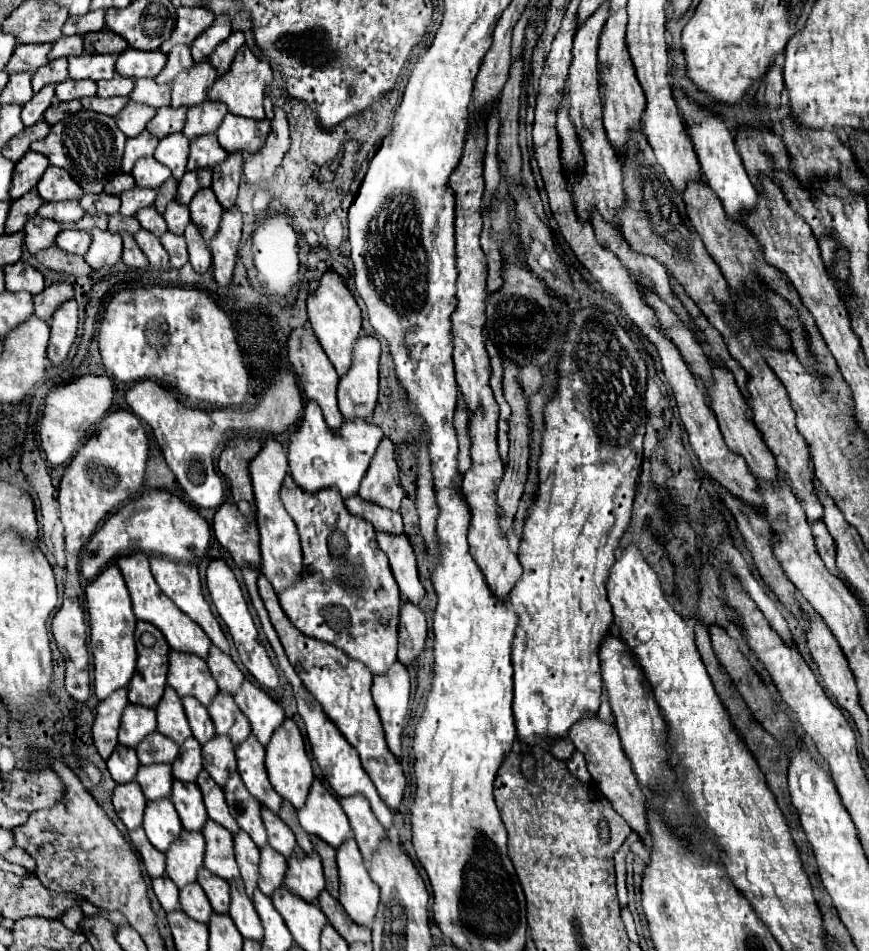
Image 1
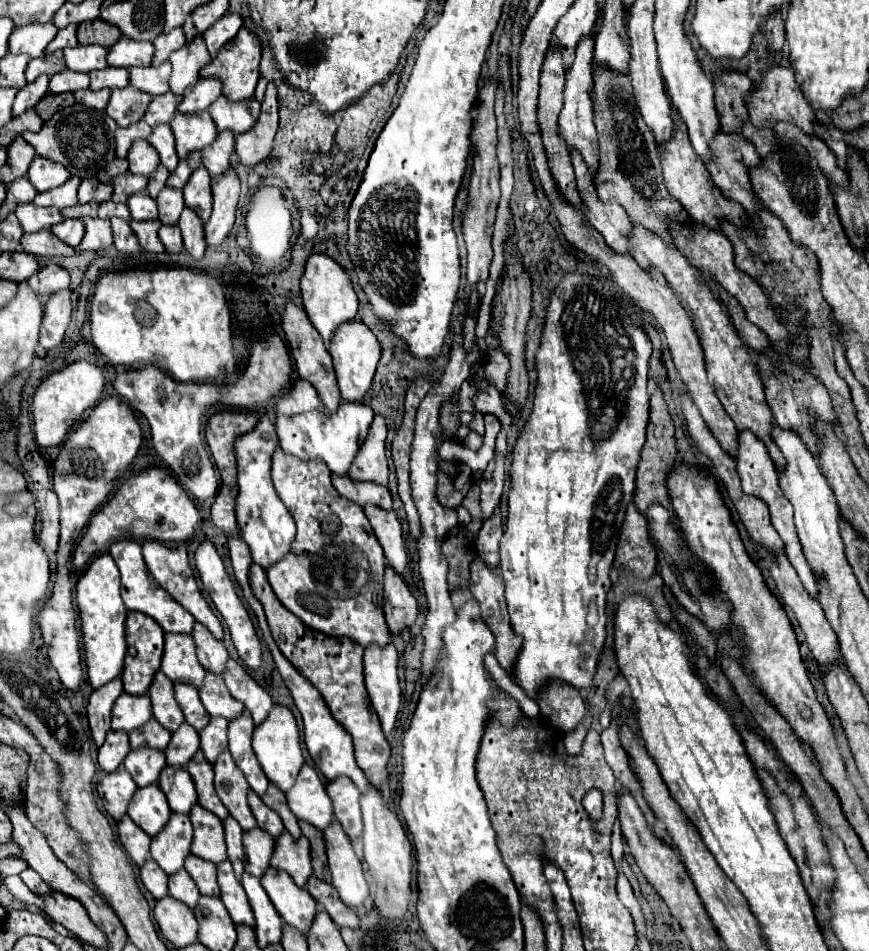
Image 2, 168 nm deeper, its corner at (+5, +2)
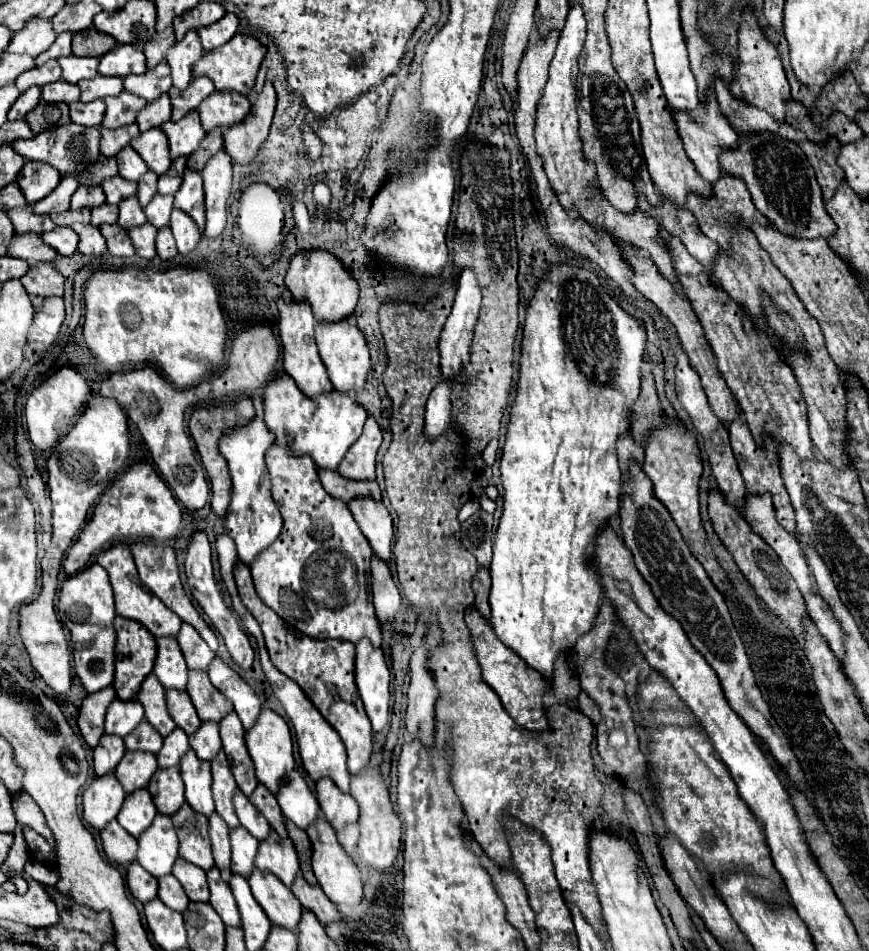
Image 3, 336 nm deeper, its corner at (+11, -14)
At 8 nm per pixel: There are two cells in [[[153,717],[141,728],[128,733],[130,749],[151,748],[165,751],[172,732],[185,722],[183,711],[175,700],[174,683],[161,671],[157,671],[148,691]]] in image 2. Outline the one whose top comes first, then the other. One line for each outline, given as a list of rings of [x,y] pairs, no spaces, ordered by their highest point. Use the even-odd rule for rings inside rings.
[[[157,671],[149,687],[148,695],[155,720],[171,733],[179,729],[185,719],[181,707],[175,700],[173,681],[169,680],[163,672]]]
[[[155,717],[148,720],[141,728],[128,733],[130,749],[151,748],[152,750],[165,751],[171,740],[170,730],[163,728]]]

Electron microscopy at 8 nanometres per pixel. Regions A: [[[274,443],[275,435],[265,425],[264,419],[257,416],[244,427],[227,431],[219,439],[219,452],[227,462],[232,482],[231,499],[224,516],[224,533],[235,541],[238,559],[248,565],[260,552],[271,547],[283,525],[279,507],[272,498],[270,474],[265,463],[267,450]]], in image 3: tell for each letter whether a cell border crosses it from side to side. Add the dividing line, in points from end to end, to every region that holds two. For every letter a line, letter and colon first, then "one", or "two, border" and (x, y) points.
A: one

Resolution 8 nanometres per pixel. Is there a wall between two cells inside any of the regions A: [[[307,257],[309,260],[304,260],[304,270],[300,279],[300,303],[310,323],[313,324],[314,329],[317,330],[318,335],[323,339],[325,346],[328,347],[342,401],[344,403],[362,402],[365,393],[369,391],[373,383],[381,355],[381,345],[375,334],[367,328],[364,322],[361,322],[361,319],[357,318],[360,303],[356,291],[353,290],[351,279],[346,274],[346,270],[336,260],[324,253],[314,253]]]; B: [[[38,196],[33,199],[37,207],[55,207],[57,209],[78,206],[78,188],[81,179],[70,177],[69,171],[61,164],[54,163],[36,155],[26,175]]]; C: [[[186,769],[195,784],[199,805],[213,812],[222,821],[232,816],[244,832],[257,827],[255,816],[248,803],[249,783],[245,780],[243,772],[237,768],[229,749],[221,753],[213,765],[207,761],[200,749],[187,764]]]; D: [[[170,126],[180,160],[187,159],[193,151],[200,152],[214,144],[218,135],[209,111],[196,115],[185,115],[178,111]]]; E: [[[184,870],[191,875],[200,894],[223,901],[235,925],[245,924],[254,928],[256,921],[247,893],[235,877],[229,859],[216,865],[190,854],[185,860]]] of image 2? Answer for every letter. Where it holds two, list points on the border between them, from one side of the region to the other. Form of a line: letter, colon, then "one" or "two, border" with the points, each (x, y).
A: two, border (356, 318), (345, 321), (334, 332), (328, 346)
B: two, border (70, 179), (67, 179), (51, 190), (48, 189), (38, 193)
C: two, border (212, 765), (214, 790), (230, 815)
D: one
E: two, border (216, 865), (216, 879), (220, 897)

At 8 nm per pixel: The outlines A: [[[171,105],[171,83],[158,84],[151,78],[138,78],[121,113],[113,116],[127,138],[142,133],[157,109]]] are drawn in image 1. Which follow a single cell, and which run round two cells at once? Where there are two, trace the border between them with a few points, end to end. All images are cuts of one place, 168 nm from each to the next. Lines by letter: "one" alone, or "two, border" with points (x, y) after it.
A: two, border (129, 99), (143, 103), (157, 108)

